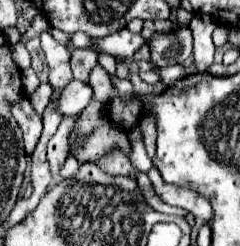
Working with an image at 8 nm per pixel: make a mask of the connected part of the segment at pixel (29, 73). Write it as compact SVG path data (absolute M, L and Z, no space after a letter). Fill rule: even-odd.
M27 68L25 72L23 72L23 90L25 90L25 94L29 96L29 94L33 94L37 88L39 88L39 78L37 78L37 74L33 72L33 68Z

